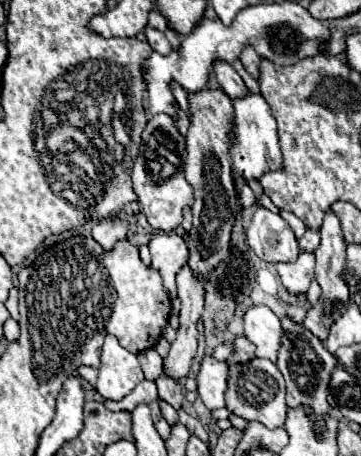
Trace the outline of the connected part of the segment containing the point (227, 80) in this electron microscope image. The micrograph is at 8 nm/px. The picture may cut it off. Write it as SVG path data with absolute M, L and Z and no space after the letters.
M217 61L215 63L215 77L221 85L221 89L231 97L231 99L241 99L243 95L247 95L247 87L243 83L243 79L239 77L239 73L233 69L233 65Z

